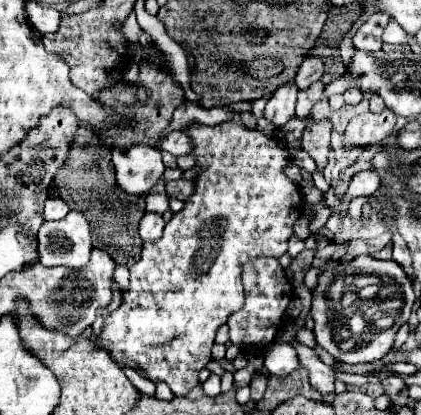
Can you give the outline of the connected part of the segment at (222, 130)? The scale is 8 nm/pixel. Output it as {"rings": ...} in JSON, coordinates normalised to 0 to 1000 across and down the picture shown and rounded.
{"rings":[[[561,277],[546,296],[532,296],[532,301],[513,301],[513,306],[494,306],[494,301],[456,301],[447,316],[442,316],[456,335],[461,335],[461,364],[456,373],[470,383],[470,398],[485,402],[485,412],[466,427],[466,455],[461,455],[461,470],[451,470],[442,480],[442,499],[423,513],[413,513],[413,523],[394,537],[390,547],[390,566],[371,581],[371,586],[342,586],[337,590],[337,605],[333,605],[333,624],[309,643],[309,687],[304,687],[304,701],[290,706],[290,730],[280,740],[280,749],[261,754],[242,783],[242,802],[238,812],[228,817],[228,836],[233,841],[247,841],[252,851],[261,851],[261,860],[285,875],[290,884],[309,884],[318,894],[328,894],[342,913],[356,913],[361,923],[380,923],[390,918],[409,947],[418,957],[432,957],[442,952],[456,933],[470,928],[470,899],[475,889],[485,889],[494,880],[494,870],[504,865],[499,860],[499,841],[508,831],[508,812],[513,812],[513,798],[527,778],[542,773],[542,764],[551,754],[561,754],[575,735],[580,735],[580,701],[575,701],[575,672],[570,672],[570,653],[575,653],[575,639],[603,619],[670,619],[684,600],[684,576],[698,566],[694,557],[694,542],[703,537],[703,528],[717,518],[717,504],[722,504],[722,484],[717,484],[717,470],[713,470],[713,451],[689,436],[670,412],[675,402],[684,398],[689,378],[684,378],[684,359],[675,345],[646,335],[646,330],[632,330],[627,320],[618,316],[594,316],[584,311],[575,296],[570,296],[570,282]]]}

